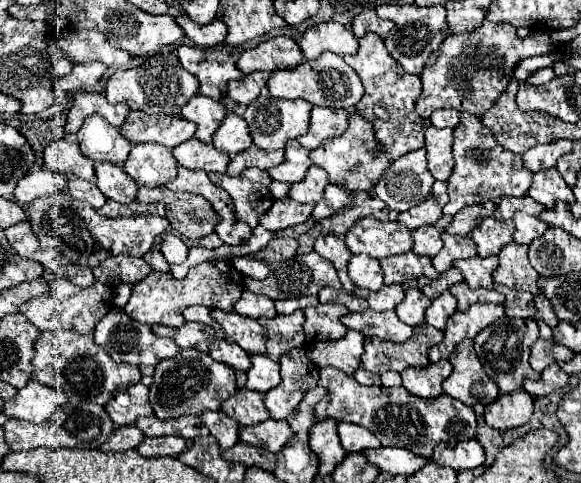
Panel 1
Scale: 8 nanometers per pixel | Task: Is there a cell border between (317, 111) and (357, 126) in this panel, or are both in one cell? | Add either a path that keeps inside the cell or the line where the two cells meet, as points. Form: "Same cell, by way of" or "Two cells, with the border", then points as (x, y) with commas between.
Two cells, with the border (311, 151), (315, 150), (316, 148), (319, 148), (325, 141), (327, 141), (327, 139), (341, 136), (348, 129), (347, 117), (350, 112)

